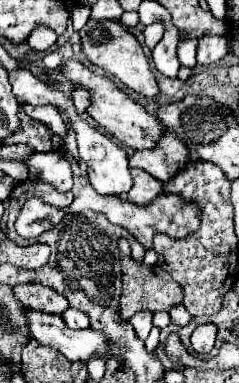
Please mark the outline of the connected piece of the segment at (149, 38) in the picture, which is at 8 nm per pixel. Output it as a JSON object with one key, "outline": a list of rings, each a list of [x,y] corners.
{"outline":[[[160,22],[152,23],[144,29],[144,43],[148,49],[154,49],[156,45],[154,42],[158,42],[164,34],[164,26]]]}

